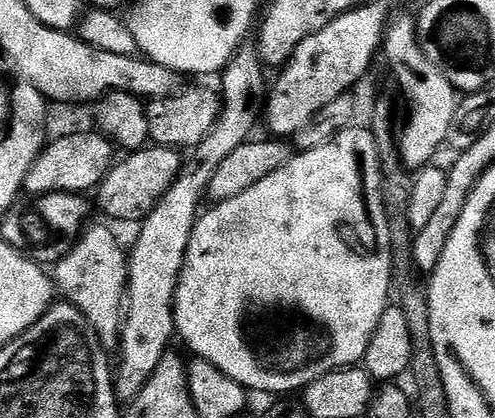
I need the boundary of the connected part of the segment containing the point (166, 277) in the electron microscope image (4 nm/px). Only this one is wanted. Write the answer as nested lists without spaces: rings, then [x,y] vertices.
[[[246,42],[238,52],[235,53],[230,64],[225,71],[221,73],[222,92],[220,99],[222,101],[222,110],[218,113],[218,120],[214,124],[213,130],[200,142],[197,148],[193,149],[191,158],[183,167],[182,171],[173,186],[164,194],[164,198],[150,212],[145,220],[141,221],[138,237],[134,240],[134,249],[131,247],[128,252],[128,267],[130,269],[130,279],[128,281],[128,303],[124,308],[124,325],[120,337],[120,353],[122,352],[122,361],[117,361],[114,378],[114,395],[122,402],[133,402],[144,390],[144,386],[160,366],[162,359],[168,355],[166,348],[170,344],[170,339],[175,339],[176,329],[174,327],[174,296],[178,292],[178,280],[182,276],[182,267],[184,258],[188,250],[190,235],[194,229],[194,223],[199,218],[200,209],[203,207],[202,199],[207,199],[212,174],[216,174],[216,169],[220,167],[220,162],[236,150],[236,146],[246,143],[255,135],[254,123],[259,123],[260,116],[254,113],[254,104],[250,100],[265,101],[268,96],[268,84],[266,88],[267,69],[262,63],[262,58],[258,54],[258,45],[254,42]]]

